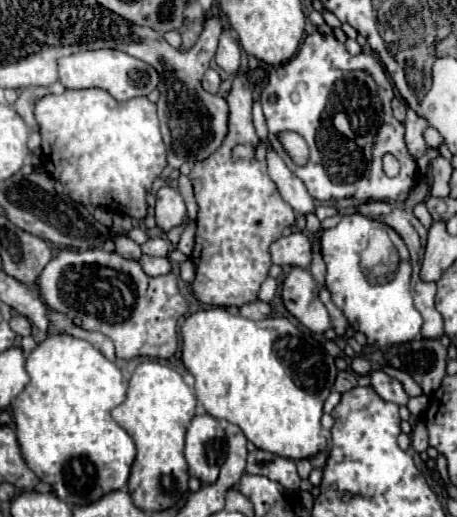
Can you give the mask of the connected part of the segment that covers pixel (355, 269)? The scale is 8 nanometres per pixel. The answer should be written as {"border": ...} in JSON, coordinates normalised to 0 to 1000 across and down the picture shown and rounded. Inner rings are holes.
{"border":[[[786,410],[768,414],[768,418],[751,418],[751,426],[733,441],[707,445],[702,491],[716,511],[716,542],[711,545],[716,545],[716,557],[724,565],[733,592],[751,600],[751,607],[759,611],[764,627],[777,638],[786,638],[803,650],[807,665],[816,665],[825,673],[856,669],[856,665],[882,665],[921,642],[926,615],[904,592],[904,573],[899,573],[899,557],[895,557],[895,538],[899,538],[895,487],[891,487],[886,468],[877,464],[877,456],[856,437],[847,437],[829,426],[812,426]],[[807,441],[838,441],[856,456],[856,464],[864,464],[864,480],[873,480],[877,507],[886,511],[877,518],[891,518],[886,526],[877,522],[877,530],[864,534],[869,542],[856,542],[856,549],[803,549],[803,542],[794,542],[794,526],[786,526],[786,480],[794,480],[794,456],[803,456]]]}

